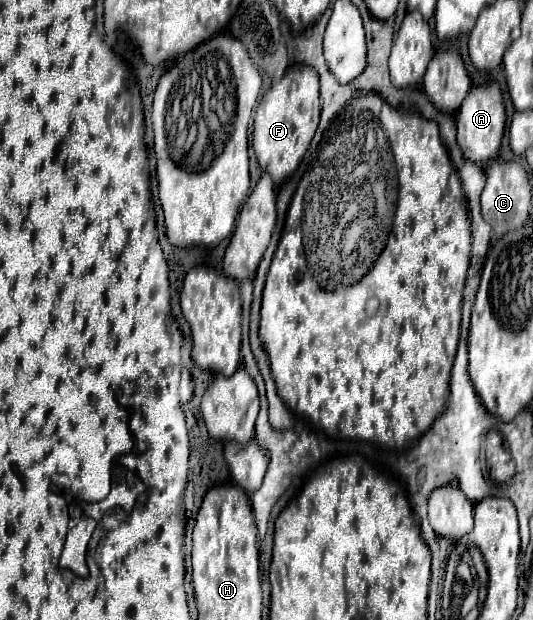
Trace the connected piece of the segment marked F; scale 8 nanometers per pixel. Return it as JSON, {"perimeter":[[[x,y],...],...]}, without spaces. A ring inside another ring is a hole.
{"perimeter":[[[294,65],[284,73],[278,83],[274,83],[266,91],[266,95],[258,103],[252,131],[252,147],[262,171],[266,171],[274,179],[276,187],[282,185],[298,169],[302,157],[310,147],[320,117],[318,89],[320,85],[316,71],[308,65]]]}

